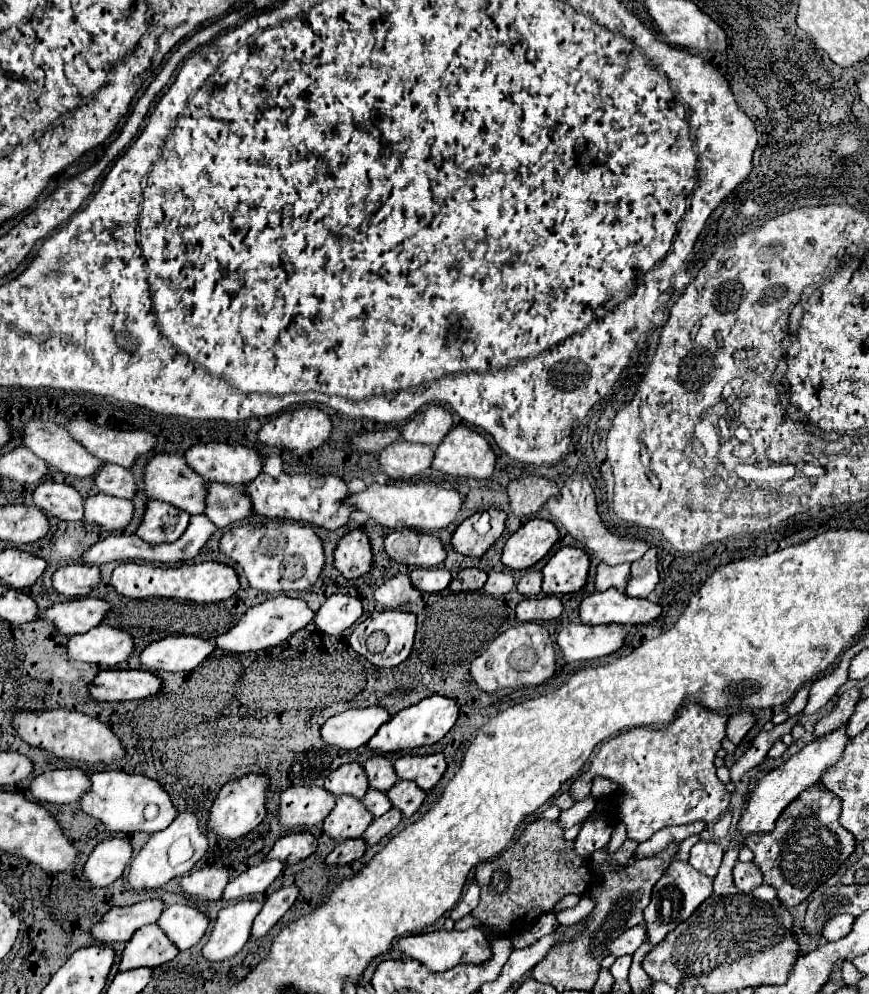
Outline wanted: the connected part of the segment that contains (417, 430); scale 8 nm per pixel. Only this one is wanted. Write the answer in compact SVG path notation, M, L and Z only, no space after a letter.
M429 405L425 411L413 415L409 423L401 425L399 431L405 441L437 447L451 427L453 427L451 413L441 405Z

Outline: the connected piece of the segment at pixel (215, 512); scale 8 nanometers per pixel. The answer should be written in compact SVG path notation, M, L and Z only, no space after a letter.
M209 483L205 515L219 529L241 523L243 519L251 517L251 513L253 513L253 503L243 493L241 487L225 485L225 483Z

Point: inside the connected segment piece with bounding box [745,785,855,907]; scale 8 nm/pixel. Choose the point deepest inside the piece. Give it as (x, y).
(808, 845)

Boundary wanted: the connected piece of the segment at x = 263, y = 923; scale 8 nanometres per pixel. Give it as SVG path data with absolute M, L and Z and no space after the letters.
M293 885L291 887L281 887L277 891L273 891L267 897L261 913L255 917L251 935L253 937L263 937L289 911L289 907L295 903L297 895L299 895L299 889L293 887Z

